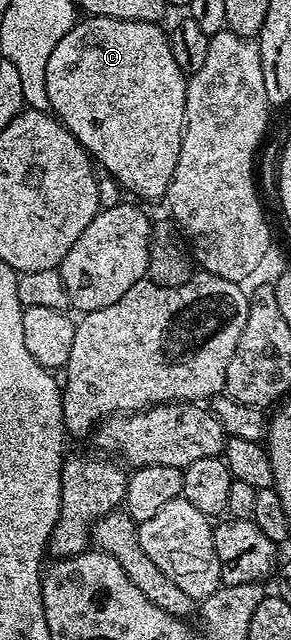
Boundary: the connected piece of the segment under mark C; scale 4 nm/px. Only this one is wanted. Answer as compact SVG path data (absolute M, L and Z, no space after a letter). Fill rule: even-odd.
M87 16L76 21L73 29L65 32L65 36L61 36L57 48L53 48L53 56L49 56L49 65L45 68L45 92L49 96L49 104L55 117L71 131L72 136L87 149L88 154L100 167L103 165L125 189L132 190L133 193L140 194L143 198L162 199L173 180L173 168L177 168L177 156L181 152L181 140L183 139L188 81L188 75L183 74L181 68L177 68L177 60L173 60L173 52L169 48L167 35L162 25L153 22L121 20L120 18Z

